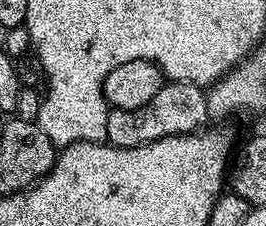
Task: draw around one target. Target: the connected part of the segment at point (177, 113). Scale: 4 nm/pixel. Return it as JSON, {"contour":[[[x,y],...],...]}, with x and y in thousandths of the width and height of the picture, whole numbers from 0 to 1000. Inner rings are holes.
{"contour":[[[680,363],[613,367],[602,416],[571,434],[571,451],[526,469],[526,487],[451,487],[414,478],[398,500],[395,633],[429,655],[508,655],[530,637],[568,637],[602,611],[635,602],[703,602],[711,584],[741,584],[782,531],[774,407],[763,376],[692,372]]]}

